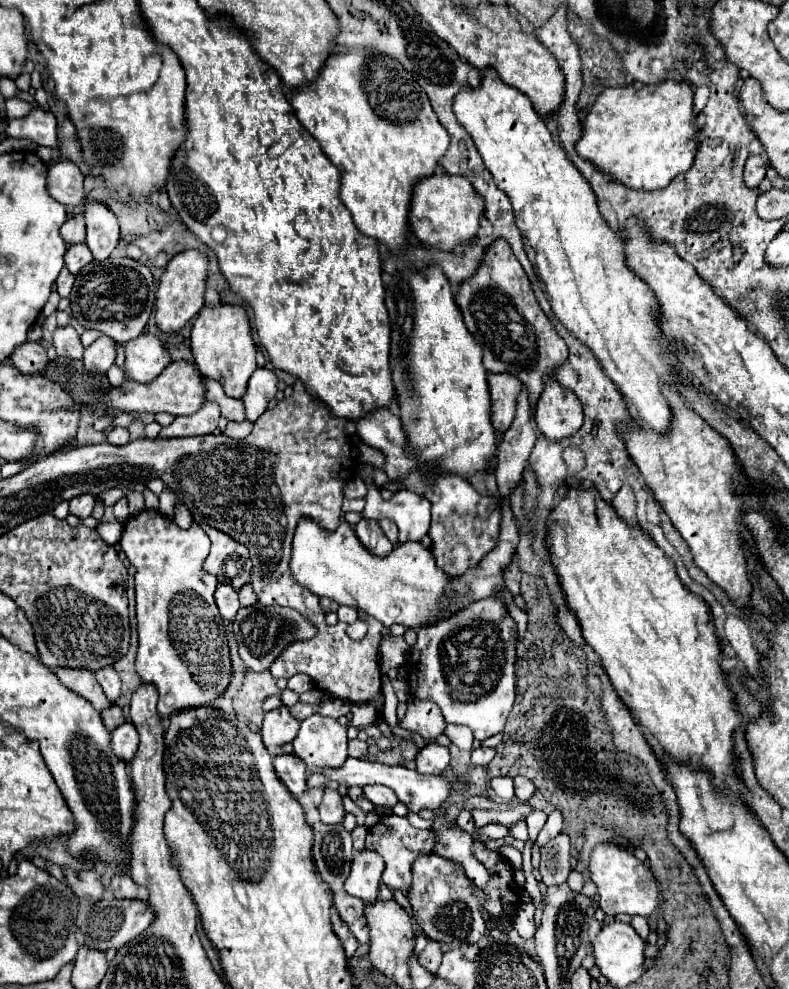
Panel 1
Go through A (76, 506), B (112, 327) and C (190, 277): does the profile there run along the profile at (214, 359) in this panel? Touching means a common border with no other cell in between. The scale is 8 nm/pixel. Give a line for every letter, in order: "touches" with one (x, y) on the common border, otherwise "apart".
A: apart
B: apart
C: touches (197, 313)

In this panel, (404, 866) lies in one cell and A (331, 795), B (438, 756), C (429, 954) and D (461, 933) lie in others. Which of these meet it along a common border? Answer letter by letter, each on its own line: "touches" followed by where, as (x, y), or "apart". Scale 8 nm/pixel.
A: apart
B: apart
C: apart
D: touches (411, 868)

